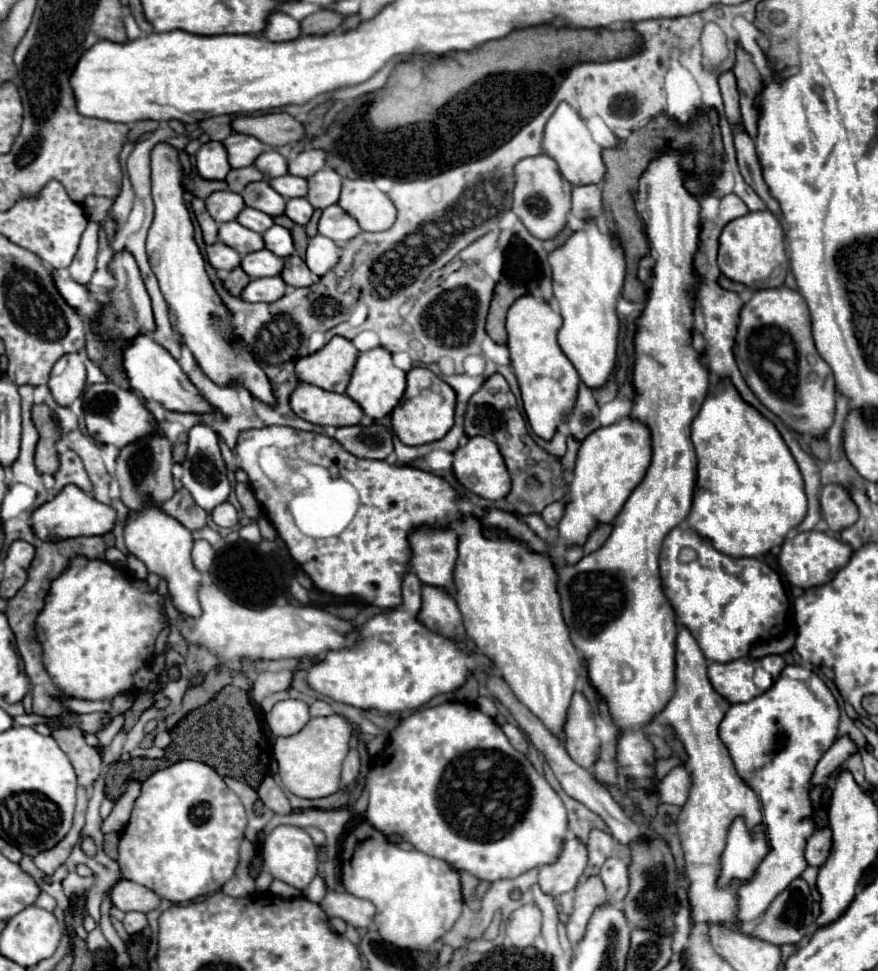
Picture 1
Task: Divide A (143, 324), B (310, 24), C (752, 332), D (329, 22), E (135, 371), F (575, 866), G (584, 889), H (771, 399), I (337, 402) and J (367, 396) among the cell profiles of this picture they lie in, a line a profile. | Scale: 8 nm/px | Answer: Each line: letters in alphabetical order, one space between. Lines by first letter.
A
B D
C H
E
F
G
I
J

